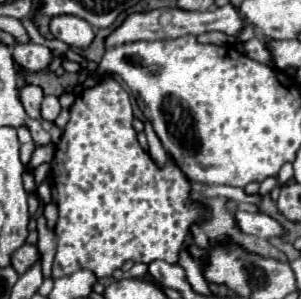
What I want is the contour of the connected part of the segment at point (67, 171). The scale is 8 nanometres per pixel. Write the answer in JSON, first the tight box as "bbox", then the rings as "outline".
{"bbox":[52,80,210,278],"outline":[[[102,80],[100,84],[80,92],[70,108],[70,122],[64,128],[62,140],[56,146],[52,162],[54,188],[58,192],[58,224],[54,228],[58,248],[52,266],[52,276],[68,276],[78,268],[94,272],[98,278],[110,276],[122,268],[126,260],[154,262],[164,260],[178,264],[184,240],[190,234],[192,224],[200,224],[210,216],[210,210],[202,202],[192,200],[192,182],[168,160],[162,168],[150,158],[150,154],[138,144],[134,130],[133,109],[128,92],[116,80]]]}

